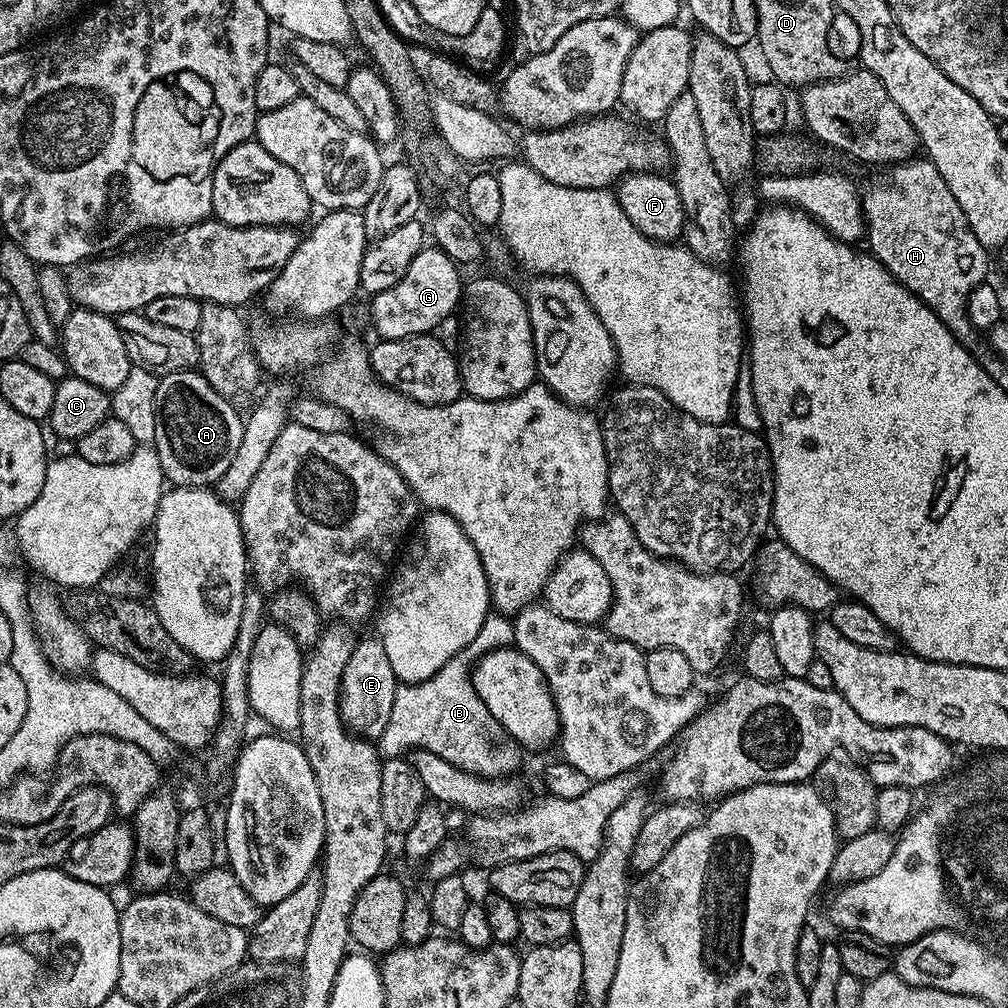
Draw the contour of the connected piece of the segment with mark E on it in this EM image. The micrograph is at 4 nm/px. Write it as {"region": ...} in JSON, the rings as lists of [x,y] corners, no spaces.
{"region":[[[379,638],[371,639],[357,639],[354,654],[350,654],[350,662],[346,662],[340,687],[340,716],[350,732],[376,742],[382,730],[386,730],[386,722],[390,722],[398,681],[390,667],[390,658],[386,658],[386,650],[382,650],[382,642]]]}

